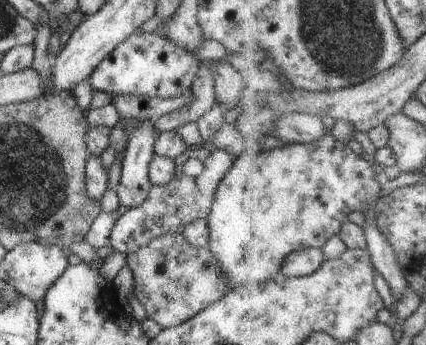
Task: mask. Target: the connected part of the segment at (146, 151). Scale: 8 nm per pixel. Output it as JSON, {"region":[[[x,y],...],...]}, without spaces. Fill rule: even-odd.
{"region":[[[153,119],[140,120],[130,131],[120,159],[121,174],[116,189],[119,204],[134,207],[144,201],[150,186],[147,167],[153,150],[156,130]]]}

